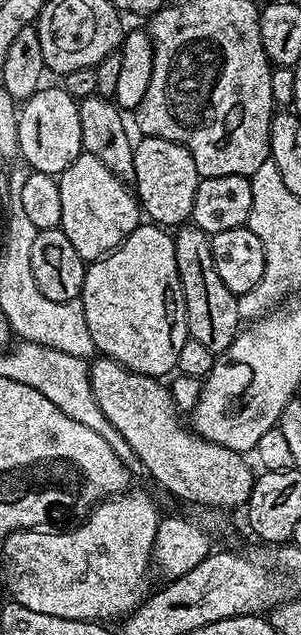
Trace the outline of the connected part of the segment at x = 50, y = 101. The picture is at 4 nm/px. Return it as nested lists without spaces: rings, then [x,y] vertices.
[[[60,85],[48,86],[36,90],[20,107],[17,115],[18,148],[30,171],[59,176],[83,153],[78,99],[71,97]]]

